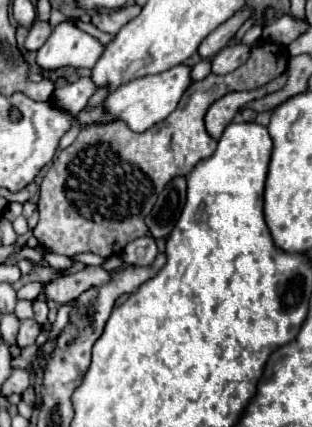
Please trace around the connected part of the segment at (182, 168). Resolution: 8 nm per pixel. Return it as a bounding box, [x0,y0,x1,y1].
[34,41,288,257]

